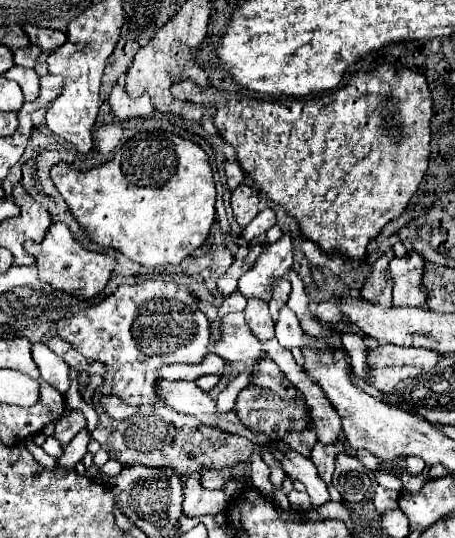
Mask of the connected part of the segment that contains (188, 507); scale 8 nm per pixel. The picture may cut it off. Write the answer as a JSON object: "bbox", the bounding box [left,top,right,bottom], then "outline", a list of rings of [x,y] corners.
{"bbox":[181,471,227,517],"outline":[[[199,471],[199,475],[193,475],[193,477],[189,477],[187,481],[185,481],[185,485],[183,485],[183,505],[181,505],[181,509],[183,509],[183,515],[187,515],[187,517],[195,517],[195,515],[207,515],[207,513],[221,513],[221,511],[225,511],[225,507],[227,507],[227,495],[223,493],[223,491],[207,491],[207,489],[203,489],[201,485],[199,485],[199,477],[203,475],[203,471]]]}

